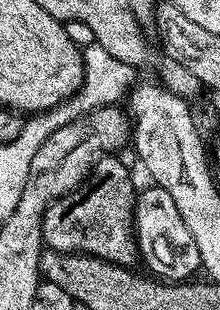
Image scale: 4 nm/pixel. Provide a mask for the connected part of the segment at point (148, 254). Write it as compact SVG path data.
M157 185L149 186L142 195L136 197L134 203L134 235L137 241L138 255L149 266L148 271L156 274L160 279L167 282L185 282L192 279L196 271L201 268L199 248L197 247L187 224L183 222L182 215L176 209L175 200L167 190Z

